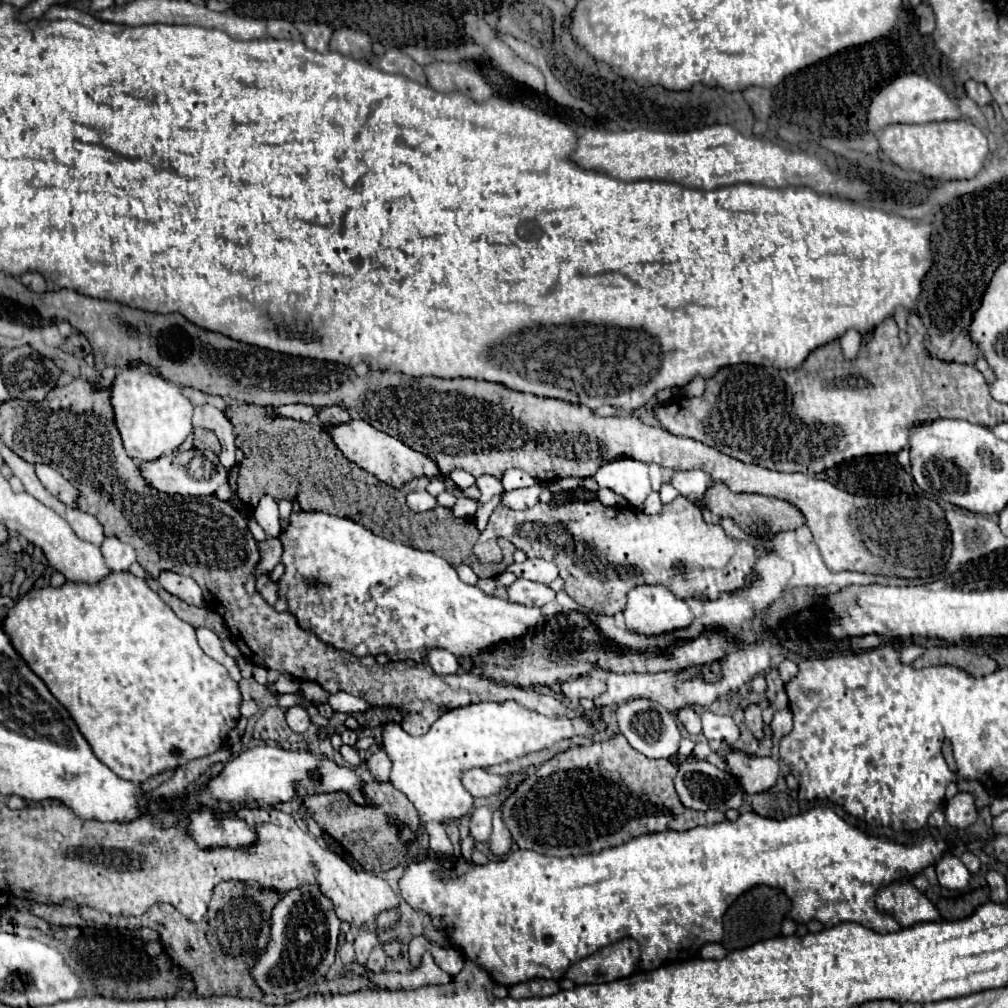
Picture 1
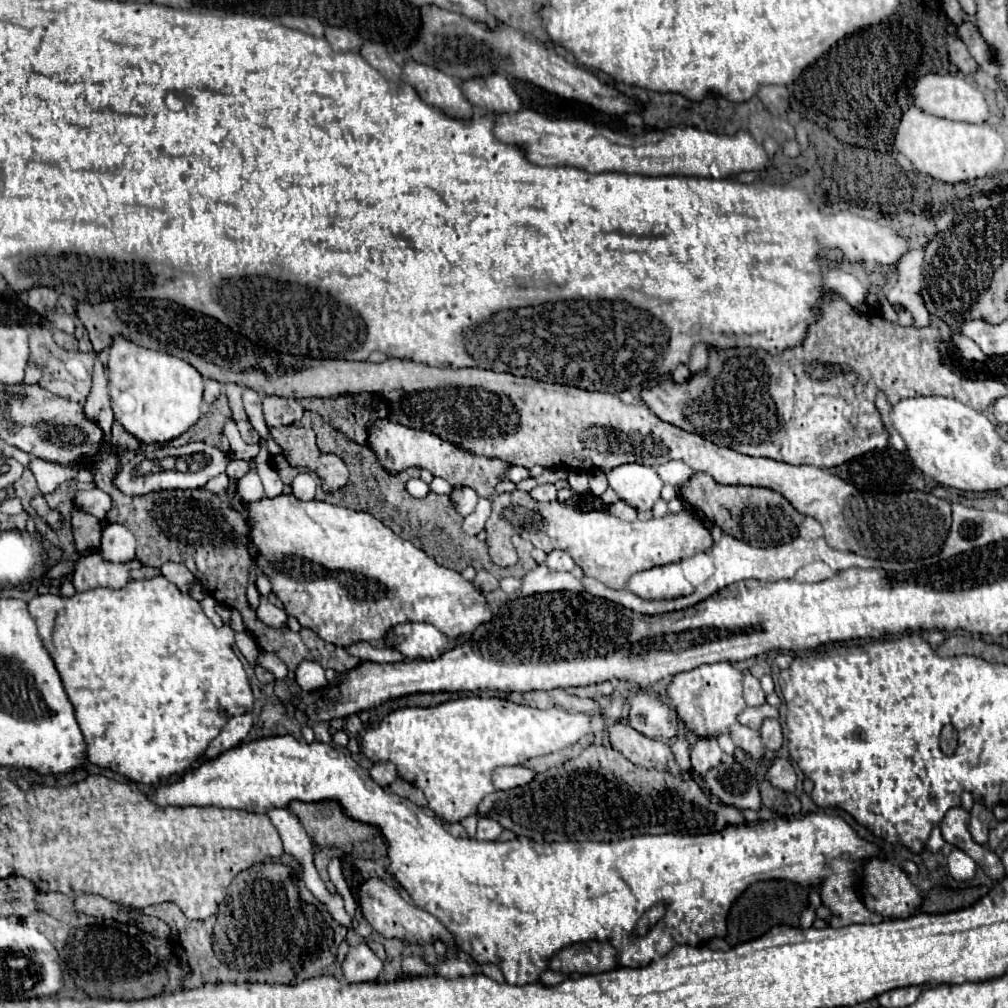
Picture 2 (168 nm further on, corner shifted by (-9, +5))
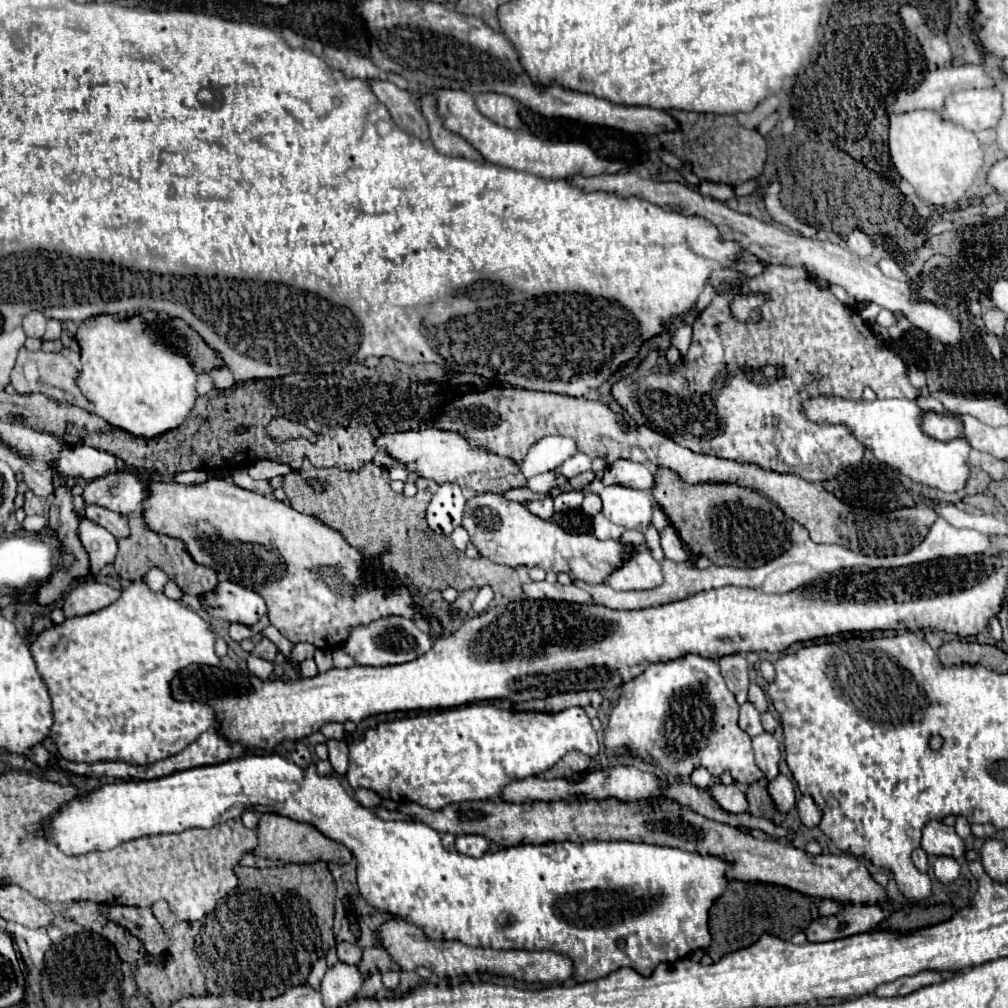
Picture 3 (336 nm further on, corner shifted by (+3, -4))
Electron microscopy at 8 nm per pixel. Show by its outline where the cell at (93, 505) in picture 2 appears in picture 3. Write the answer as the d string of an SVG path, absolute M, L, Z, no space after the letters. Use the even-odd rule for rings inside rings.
M85 508L85 518L101 524L115 538L127 538L129 536L129 524L127 524L127 518L123 514L111 512L107 508Z

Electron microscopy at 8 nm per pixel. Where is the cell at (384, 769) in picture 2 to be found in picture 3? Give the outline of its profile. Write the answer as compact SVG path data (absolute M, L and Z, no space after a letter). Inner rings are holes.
M367 788L355 790L355 800L365 808L377 808L381 804L381 798L373 790L367 790Z

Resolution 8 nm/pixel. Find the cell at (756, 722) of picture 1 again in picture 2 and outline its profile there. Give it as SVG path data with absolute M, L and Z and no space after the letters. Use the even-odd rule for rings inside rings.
M765 719L759 733L761 733L761 739L767 749L779 751L781 743L783 743L783 733L781 733L781 725L777 719Z

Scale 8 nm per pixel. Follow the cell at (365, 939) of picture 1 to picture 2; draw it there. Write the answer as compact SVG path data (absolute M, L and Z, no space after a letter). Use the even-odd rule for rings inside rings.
M359 943L349 949L343 961L343 973L349 983L375 981L379 975L379 957L369 949L367 943Z

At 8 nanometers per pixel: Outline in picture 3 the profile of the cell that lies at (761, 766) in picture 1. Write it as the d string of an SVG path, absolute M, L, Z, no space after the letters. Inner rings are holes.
M777 776L777 780L769 782L769 794L777 806L779 812L787 814L795 806L795 790L787 776Z

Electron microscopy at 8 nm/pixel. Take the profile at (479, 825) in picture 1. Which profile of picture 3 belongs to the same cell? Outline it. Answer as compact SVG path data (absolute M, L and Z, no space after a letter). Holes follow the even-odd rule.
M465 834L465 836L457 836L455 840L455 850L459 854L465 854L465 856L483 856L489 848L489 842L483 838L483 836L471 836L471 834Z

